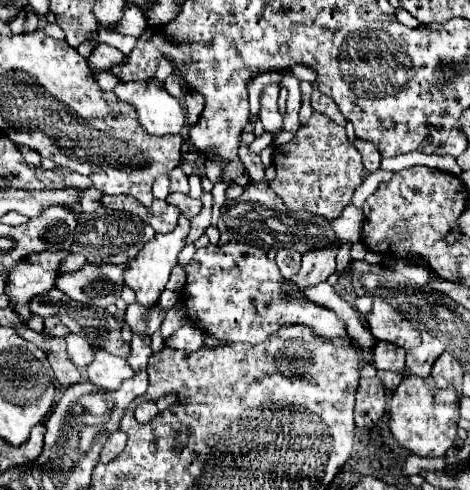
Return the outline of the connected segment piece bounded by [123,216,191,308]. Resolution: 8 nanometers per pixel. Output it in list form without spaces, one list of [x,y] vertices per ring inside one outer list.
[[[179,216],[179,224],[173,232],[169,234],[155,234],[153,240],[149,240],[135,258],[131,258],[127,262],[127,268],[125,268],[125,274],[123,274],[123,280],[127,286],[131,286],[135,290],[135,296],[137,296],[137,302],[141,302],[145,308],[151,308],[159,294],[165,290],[165,284],[169,280],[169,274],[171,270],[179,264],[177,256],[179,252],[183,250],[185,246],[185,240],[187,240],[187,234],[189,234],[189,220],[185,216]]]

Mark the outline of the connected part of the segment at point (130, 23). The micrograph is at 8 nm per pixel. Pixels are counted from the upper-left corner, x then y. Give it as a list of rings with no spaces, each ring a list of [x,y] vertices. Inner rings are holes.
[[[127,2],[127,6],[123,10],[123,16],[121,16],[119,24],[115,24],[113,30],[117,34],[123,34],[123,36],[139,38],[139,36],[143,36],[145,28],[147,28],[147,18],[143,16],[143,12],[135,4]]]

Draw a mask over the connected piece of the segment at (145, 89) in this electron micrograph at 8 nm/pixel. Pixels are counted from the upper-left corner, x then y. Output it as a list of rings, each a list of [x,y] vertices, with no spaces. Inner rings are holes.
[[[155,80],[121,82],[113,90],[119,100],[129,102],[139,114],[141,126],[151,134],[179,134],[185,126],[185,112],[177,98],[169,96]]]

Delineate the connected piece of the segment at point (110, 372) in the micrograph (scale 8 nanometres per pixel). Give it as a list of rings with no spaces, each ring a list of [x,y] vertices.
[[[93,348],[93,362],[87,366],[89,382],[97,388],[115,390],[125,378],[131,378],[133,370],[121,356],[113,356],[103,348]]]

